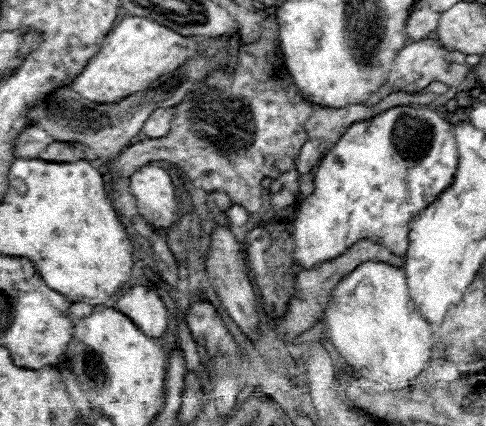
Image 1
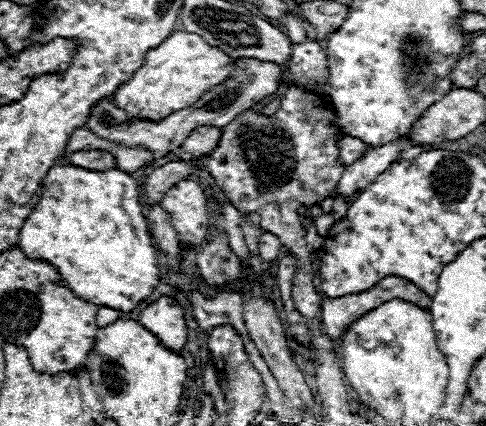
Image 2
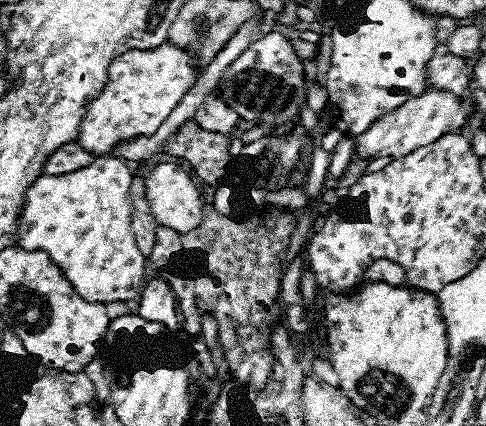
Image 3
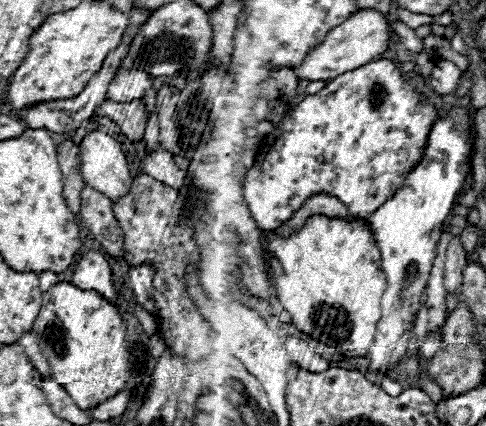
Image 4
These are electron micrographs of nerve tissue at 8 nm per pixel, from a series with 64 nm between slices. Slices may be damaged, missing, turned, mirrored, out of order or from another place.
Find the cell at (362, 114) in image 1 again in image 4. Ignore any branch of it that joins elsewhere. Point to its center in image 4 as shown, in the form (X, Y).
(288, 83)

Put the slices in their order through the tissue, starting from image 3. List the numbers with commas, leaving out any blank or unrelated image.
3, 4, 2, 1

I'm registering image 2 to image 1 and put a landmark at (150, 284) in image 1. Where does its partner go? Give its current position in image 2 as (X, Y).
(175, 302)

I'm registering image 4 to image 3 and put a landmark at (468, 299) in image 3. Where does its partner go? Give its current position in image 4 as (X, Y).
(404, 221)

